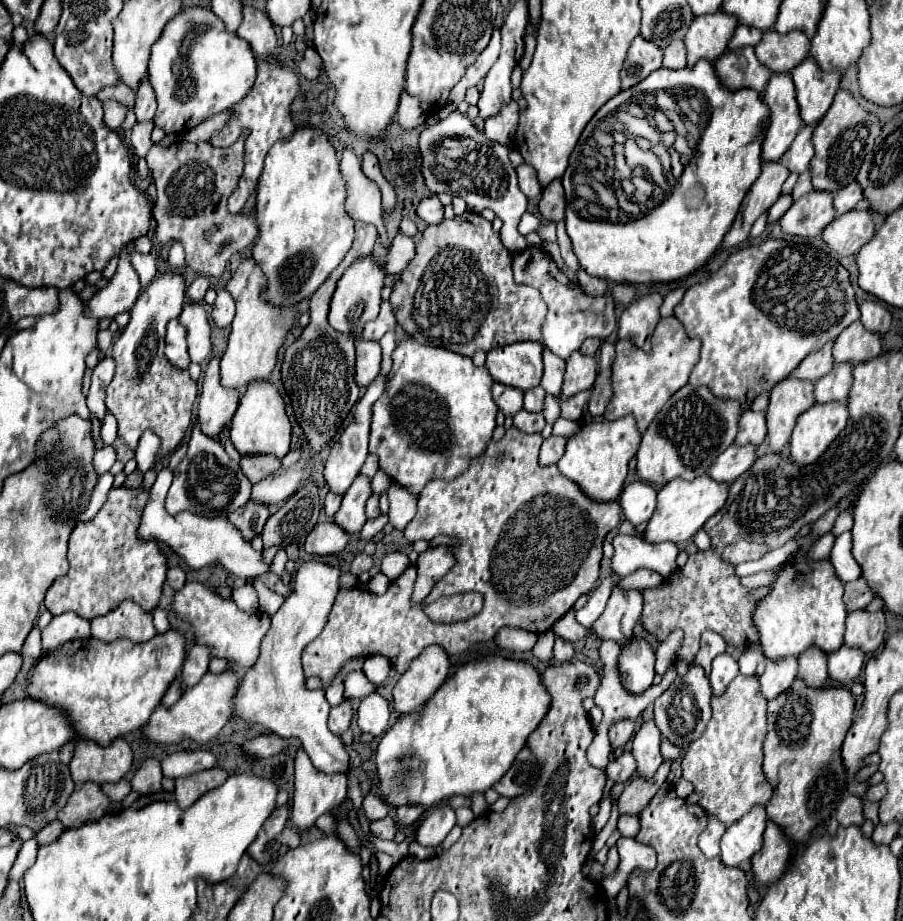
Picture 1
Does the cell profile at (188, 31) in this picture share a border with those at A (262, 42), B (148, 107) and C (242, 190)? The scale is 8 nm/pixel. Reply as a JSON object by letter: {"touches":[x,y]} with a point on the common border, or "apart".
{"A":{"touches":[248,44]},"B":{"touches":[154,96]},"C":{"touches":[251,87]}}

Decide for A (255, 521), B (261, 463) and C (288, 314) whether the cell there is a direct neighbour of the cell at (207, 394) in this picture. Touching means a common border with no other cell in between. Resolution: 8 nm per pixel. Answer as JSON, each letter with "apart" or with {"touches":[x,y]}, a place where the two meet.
{"A":"apart","B":"apart","C":{"touches":[220,378]}}

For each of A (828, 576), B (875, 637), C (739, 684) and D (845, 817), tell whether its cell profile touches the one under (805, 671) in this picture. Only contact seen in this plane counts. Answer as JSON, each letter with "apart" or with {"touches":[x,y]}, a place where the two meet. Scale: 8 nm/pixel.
{"A":{"touches":[815,646]},"B":"apart","C":"apart","D":"apart"}

